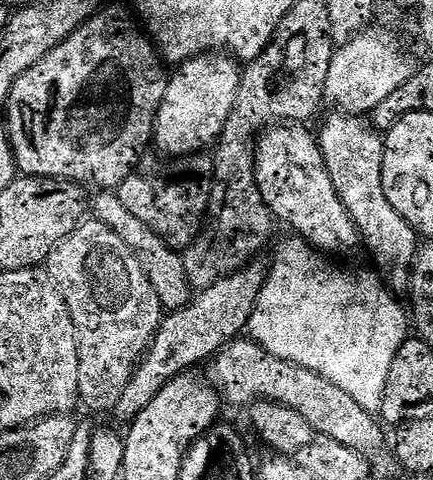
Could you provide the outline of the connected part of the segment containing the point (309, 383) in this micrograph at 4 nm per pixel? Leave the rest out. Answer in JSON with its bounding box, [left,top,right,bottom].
[211,338,384,454]

